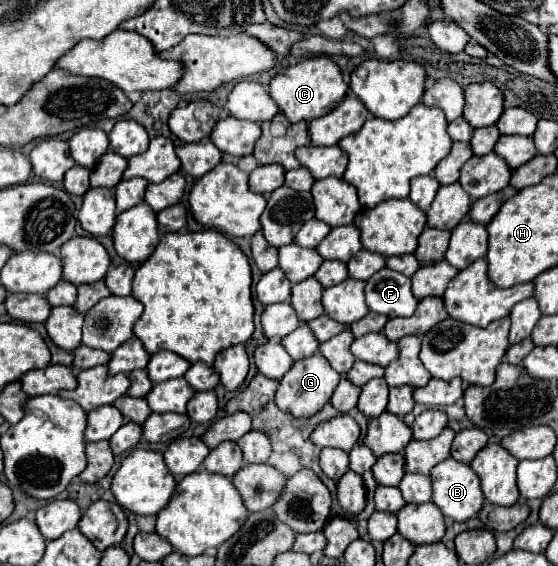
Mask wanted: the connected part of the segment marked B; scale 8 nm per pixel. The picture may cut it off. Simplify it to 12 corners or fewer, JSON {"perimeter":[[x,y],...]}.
{"perimeter":[[455,459],[431,469],[433,503],[453,521],[483,505],[473,469]]}

